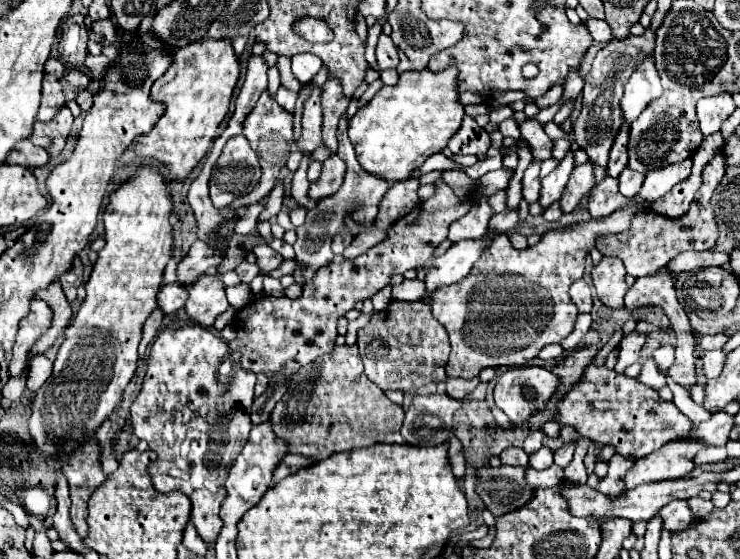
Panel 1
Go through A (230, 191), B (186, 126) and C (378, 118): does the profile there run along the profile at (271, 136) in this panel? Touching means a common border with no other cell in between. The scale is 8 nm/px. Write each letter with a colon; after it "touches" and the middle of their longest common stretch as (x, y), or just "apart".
A: touches (259, 165)
B: apart
C: apart

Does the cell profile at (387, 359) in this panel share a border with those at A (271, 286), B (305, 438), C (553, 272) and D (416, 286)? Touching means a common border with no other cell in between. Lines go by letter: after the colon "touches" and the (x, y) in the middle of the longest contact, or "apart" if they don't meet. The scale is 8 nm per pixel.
A: apart
B: touches (364, 371)
C: touches (447, 335)
D: touches (406, 300)

